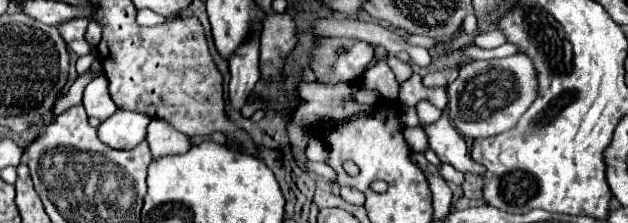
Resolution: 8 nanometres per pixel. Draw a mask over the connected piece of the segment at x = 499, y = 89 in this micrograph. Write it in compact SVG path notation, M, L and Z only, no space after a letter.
M515 54L501 60L475 60L459 70L459 76L449 84L449 114L451 122L457 130L461 130L469 138L489 138L503 134L517 126L519 118L529 110L529 106L539 96L539 80L533 60L527 54Z

